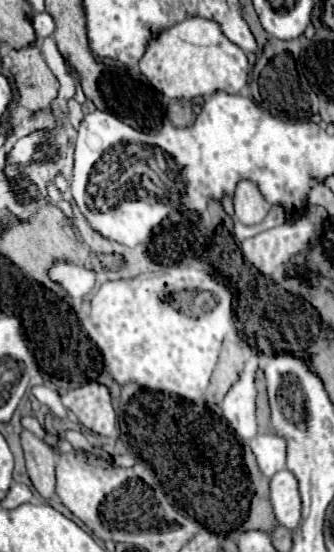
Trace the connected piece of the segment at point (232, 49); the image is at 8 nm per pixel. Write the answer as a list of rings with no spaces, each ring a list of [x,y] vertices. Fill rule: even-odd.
[[[199,16],[185,19],[173,28],[155,36],[143,58],[139,60],[141,74],[151,82],[151,86],[167,98],[193,100],[197,96],[211,96],[215,92],[237,94],[247,86],[249,62],[245,52],[231,44],[211,20]]]

